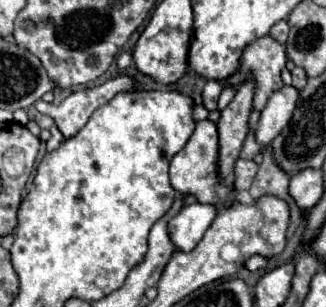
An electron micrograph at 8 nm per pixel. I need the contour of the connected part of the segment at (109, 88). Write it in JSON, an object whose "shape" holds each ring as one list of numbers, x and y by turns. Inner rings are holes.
{"shape":[[118,75,114,79,108,79,104,85,98,85,94,89,84,89,68,95,62,103,47,103,40,99,34,105,40,113,50,115,56,121,56,127,62,131,66,139,74,137,90,119,90,115,104,103,108,103,116,93,122,91,134,91,136,83,128,75]]}

